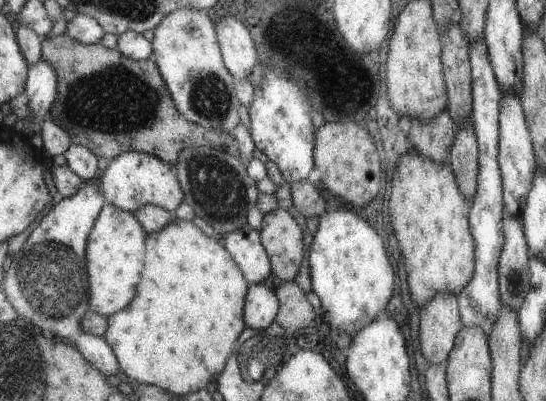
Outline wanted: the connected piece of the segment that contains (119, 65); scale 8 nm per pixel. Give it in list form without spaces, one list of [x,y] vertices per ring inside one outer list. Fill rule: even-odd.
[[[64,33],[42,37],[41,59],[49,62],[57,74],[57,96],[49,109],[49,119],[68,134],[71,144],[86,146],[103,164],[122,152],[144,152],[173,167],[183,147],[214,148],[232,141],[230,133],[207,130],[186,121],[176,109],[160,72],[151,60],[131,60],[115,48],[106,48],[100,43],[81,44]]]

